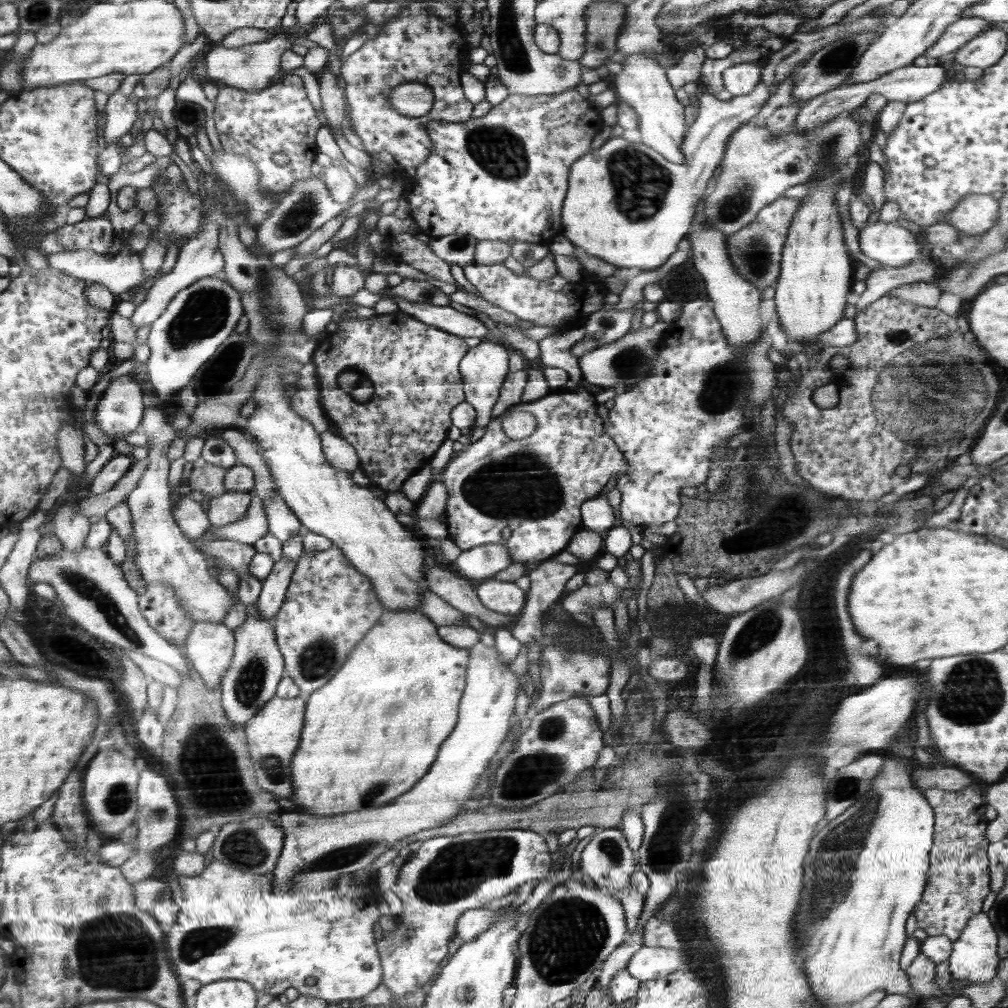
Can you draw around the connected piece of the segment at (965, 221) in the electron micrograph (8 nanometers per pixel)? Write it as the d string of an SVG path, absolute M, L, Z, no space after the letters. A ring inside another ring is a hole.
M969 194L951 213L945 222L955 226L962 236L978 237L998 221L1000 204L992 195Z

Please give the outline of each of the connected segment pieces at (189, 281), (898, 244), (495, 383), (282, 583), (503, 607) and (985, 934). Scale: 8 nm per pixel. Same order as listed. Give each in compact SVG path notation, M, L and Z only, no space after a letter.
M207 222L207 228L199 238L190 240L182 246L175 267L170 273L163 275L152 284L148 298L137 308L132 317L137 329L140 326L153 325L167 311L169 304L180 294L181 290L196 284L207 276L224 273L227 262L220 244L222 229L217 222Z
M876 221L861 227L859 247L866 256L888 267L908 264L922 250L922 244L914 238L914 233L894 221Z
M482 340L478 346L468 350L468 354L459 365L459 370L464 379L466 401L476 411L476 420L473 424L475 431L487 426L494 419L492 412L496 401L499 400L499 390L502 388L504 380L507 380L506 374L511 371L511 366L508 366L508 358L511 356L506 352L504 343Z
M282 557L275 562L270 575L262 580L262 589L256 602L256 612L262 620L271 622L283 607L285 594L290 585L292 575L296 571L296 562Z
M486 580L475 591L485 608L500 614L514 616L527 602L526 594L512 582Z
M986 913L973 916L959 940L953 943L952 952L948 957L951 976L968 980L971 984L992 980L997 976L998 964L1002 959L998 953L998 942L998 932L989 916Z

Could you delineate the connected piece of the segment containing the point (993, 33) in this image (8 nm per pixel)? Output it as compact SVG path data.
M995 26L979 32L954 54L954 63L986 69L999 62L1007 47L1007 33Z

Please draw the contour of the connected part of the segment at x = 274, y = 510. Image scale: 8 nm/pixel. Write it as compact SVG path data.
M276 494L275 497L265 500L263 507L267 516L268 530L281 543L297 535L302 529L300 520L280 495Z

